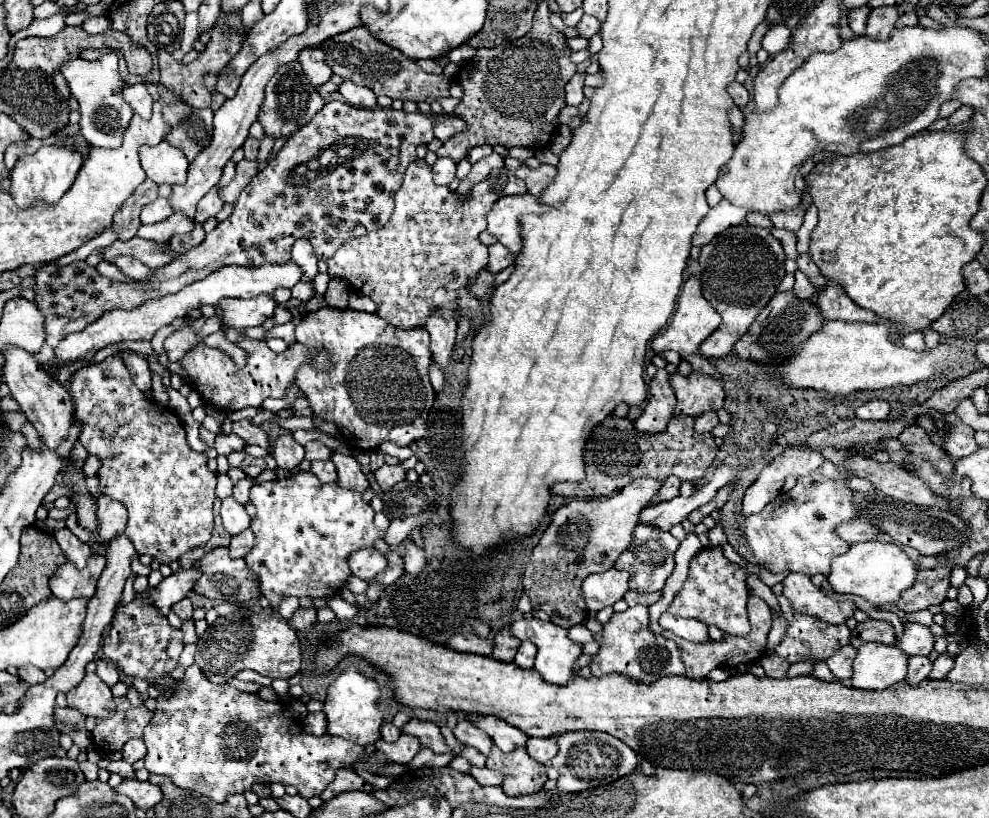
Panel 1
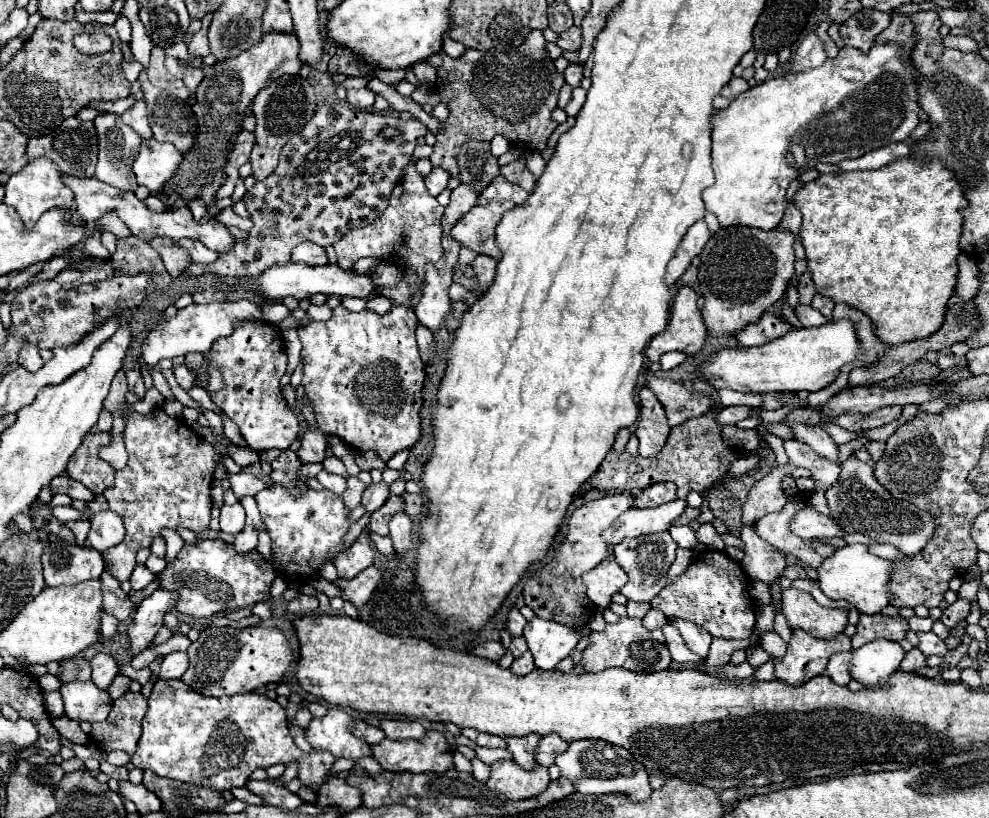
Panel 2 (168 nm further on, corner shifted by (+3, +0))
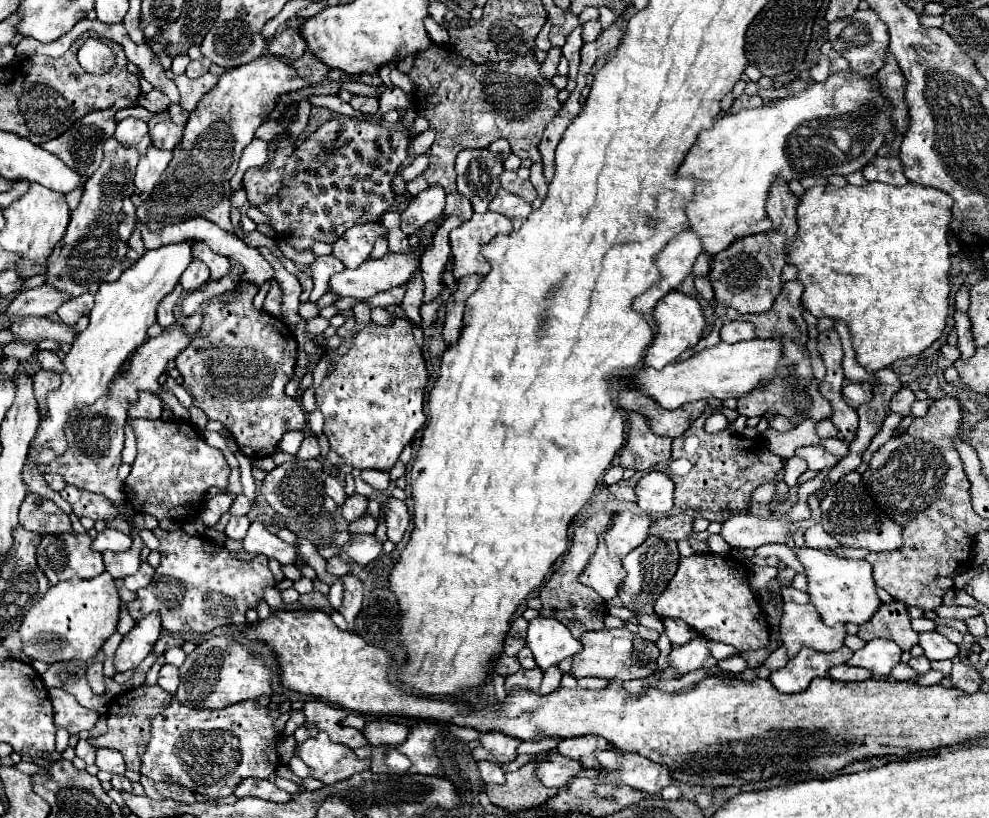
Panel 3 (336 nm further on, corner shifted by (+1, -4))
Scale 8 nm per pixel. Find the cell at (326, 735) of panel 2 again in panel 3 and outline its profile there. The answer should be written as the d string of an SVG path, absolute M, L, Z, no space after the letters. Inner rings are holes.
M318 733L298 745L298 757L310 767L312 777L324 785L344 781L354 773L370 769L370 759L358 761L352 749L332 743L326 733Z

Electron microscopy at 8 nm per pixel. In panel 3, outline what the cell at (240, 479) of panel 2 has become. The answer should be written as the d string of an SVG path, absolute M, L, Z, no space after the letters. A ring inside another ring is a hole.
M238 495L234 505L230 507L230 515L248 515L250 511L250 501L244 495Z

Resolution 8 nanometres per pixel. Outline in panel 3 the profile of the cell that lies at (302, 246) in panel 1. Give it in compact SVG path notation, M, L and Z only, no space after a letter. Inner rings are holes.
M328 255L328 257L318 257L312 265L310 265L310 273L314 279L314 289L310 293L310 301L318 301L326 291L328 291L328 281L334 273L340 273L344 269L342 261L338 261L336 257Z

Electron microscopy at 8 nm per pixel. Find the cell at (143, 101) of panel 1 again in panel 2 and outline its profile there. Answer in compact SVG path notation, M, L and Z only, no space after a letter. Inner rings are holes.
M136 99L134 105L122 113L122 121L126 125L130 125L142 139L150 139L152 131L148 125L148 113L146 113L146 101L144 99Z

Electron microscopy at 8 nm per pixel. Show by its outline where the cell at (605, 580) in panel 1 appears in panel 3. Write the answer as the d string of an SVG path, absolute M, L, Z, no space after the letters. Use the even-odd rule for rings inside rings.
M622 511L622 513L614 513L610 527L604 531L602 539L598 543L598 549L594 553L594 557L590 557L586 569L580 573L580 581L588 587L592 587L604 601L612 599L618 595L618 585L622 583L622 577L626 575L622 569L622 559L636 549L638 545L644 543L644 539L648 537L648 527L650 527L650 519L646 515L634 515L630 511Z

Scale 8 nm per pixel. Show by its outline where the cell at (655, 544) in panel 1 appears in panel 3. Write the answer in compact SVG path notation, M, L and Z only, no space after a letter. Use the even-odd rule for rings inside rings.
M648 537L640 547L630 551L624 557L624 569L626 577L620 583L618 597L622 599L624 607L628 607L634 615L650 615L654 613L654 601L658 595L666 589L670 579L674 577L680 561L680 551L676 547L676 541L672 539L660 539L660 537Z

